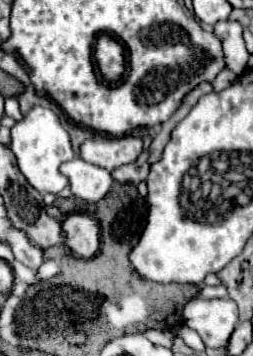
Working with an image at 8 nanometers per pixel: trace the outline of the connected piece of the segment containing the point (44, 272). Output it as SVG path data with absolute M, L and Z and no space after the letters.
M46 260L38 270L36 270L36 278L38 280L50 280L52 276L56 276L60 272L60 266L56 260Z

